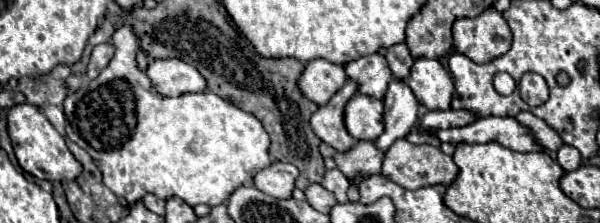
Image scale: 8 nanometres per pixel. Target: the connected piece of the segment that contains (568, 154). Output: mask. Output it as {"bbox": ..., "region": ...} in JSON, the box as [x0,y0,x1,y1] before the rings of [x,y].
{"bbox":[556,145,582,171],"region":[[[562,145],[558,149],[558,157],[556,157],[558,165],[564,169],[564,171],[574,171],[580,167],[582,163],[582,155],[578,153],[578,149],[570,147],[570,145]]]}

